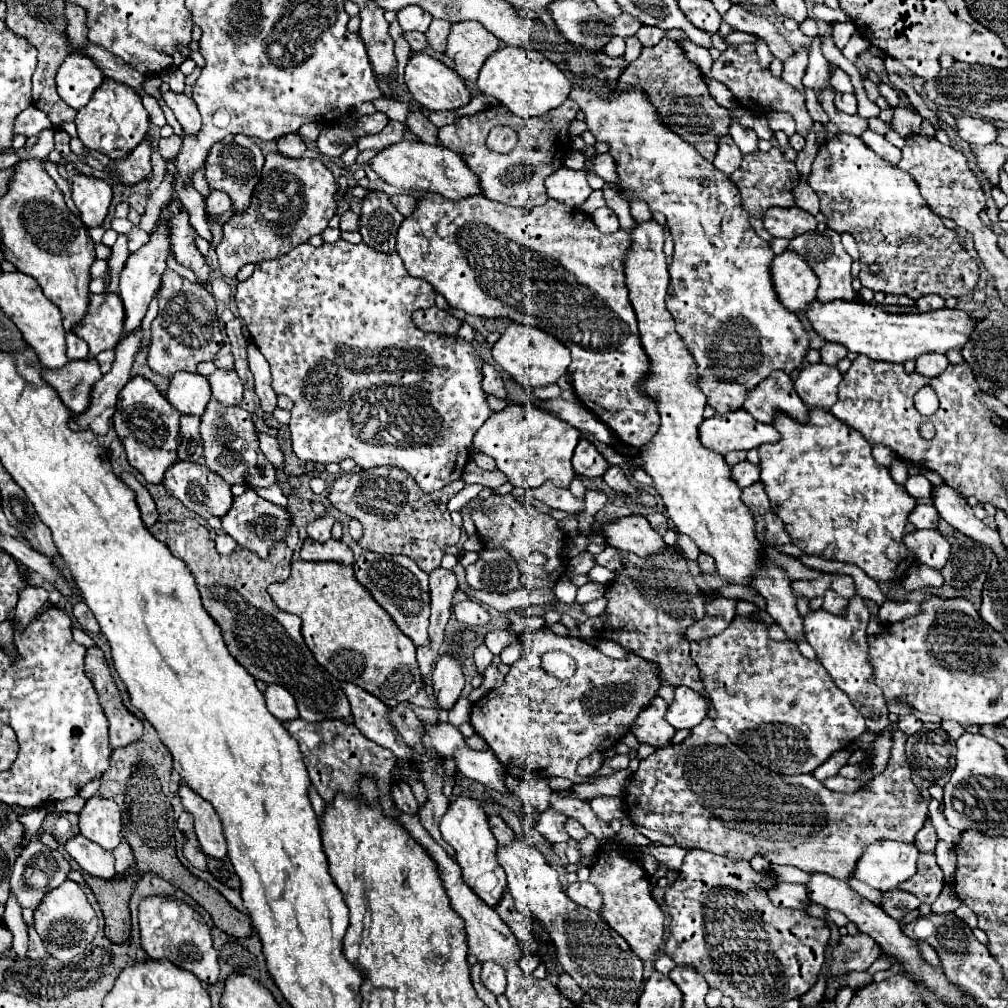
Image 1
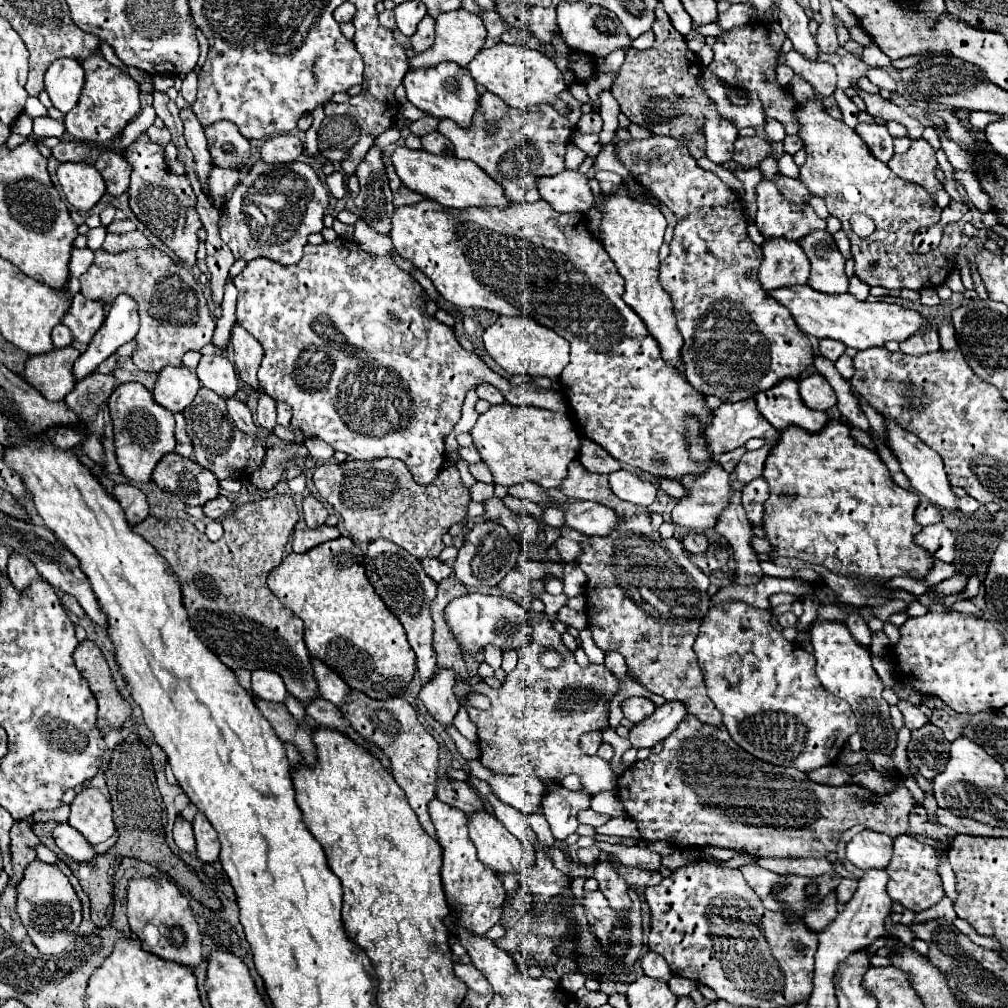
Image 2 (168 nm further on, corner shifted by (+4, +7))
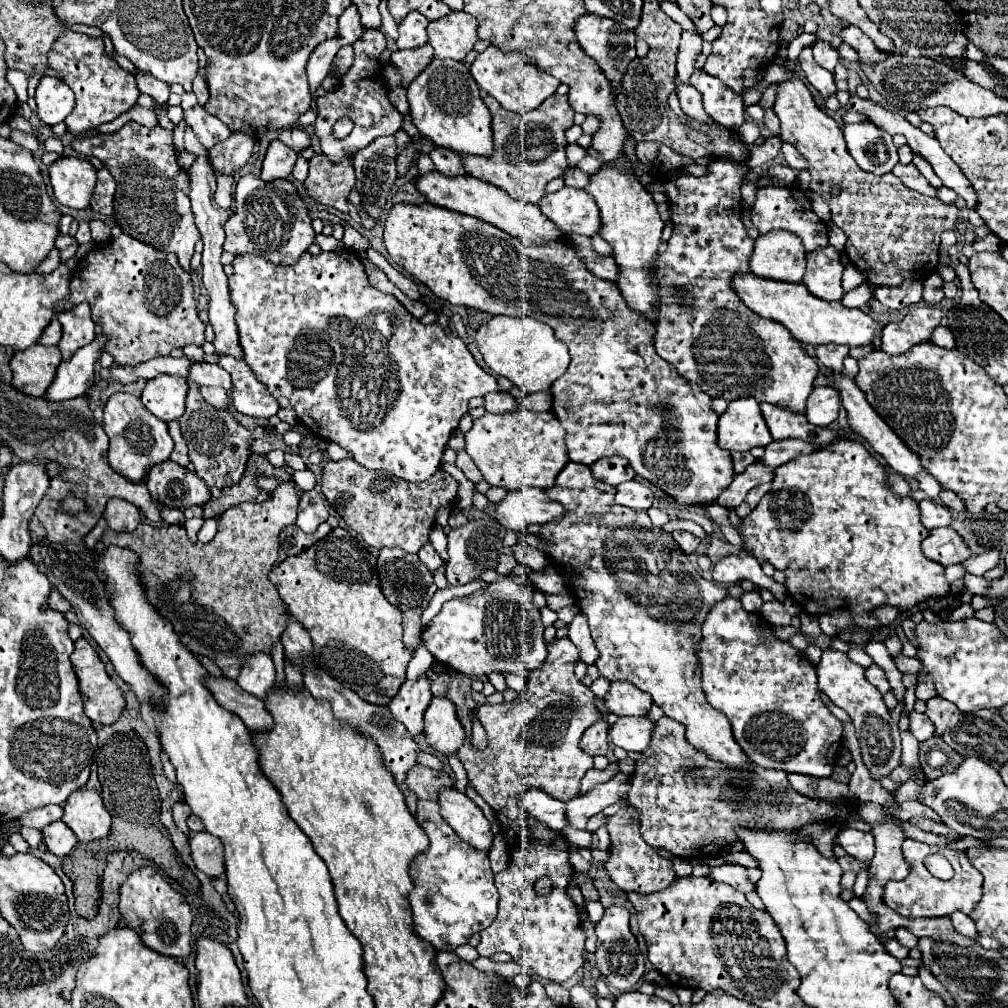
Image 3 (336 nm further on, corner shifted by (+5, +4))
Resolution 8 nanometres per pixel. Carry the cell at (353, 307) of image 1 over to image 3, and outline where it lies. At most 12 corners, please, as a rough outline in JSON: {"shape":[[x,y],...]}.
{"shape":[[350,248],[234,258],[246,364],[366,468],[498,390]]}

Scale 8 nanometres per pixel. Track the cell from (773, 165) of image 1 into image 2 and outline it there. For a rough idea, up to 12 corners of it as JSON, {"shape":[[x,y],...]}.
{"shape":[[737,137],[733,161],[757,167],[771,155],[769,141]]}

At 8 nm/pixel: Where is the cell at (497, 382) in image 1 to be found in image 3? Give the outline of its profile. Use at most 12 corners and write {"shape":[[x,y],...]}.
{"shape":[[510,392],[484,396],[486,412],[504,414],[516,410]]}

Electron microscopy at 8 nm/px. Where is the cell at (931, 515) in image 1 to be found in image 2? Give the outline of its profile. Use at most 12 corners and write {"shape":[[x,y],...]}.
{"shape":[[933,503],[917,507],[915,521],[925,525],[939,523],[941,511]]}

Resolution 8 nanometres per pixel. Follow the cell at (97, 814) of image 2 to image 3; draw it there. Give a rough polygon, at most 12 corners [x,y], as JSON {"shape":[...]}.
{"shape":[[76,790],[62,822],[80,842],[108,836],[112,816],[96,790]]}

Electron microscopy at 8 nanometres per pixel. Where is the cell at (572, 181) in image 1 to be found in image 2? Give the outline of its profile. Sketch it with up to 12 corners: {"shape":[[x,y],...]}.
{"shape":[[579,171],[541,179],[557,213],[589,213],[593,191]]}

